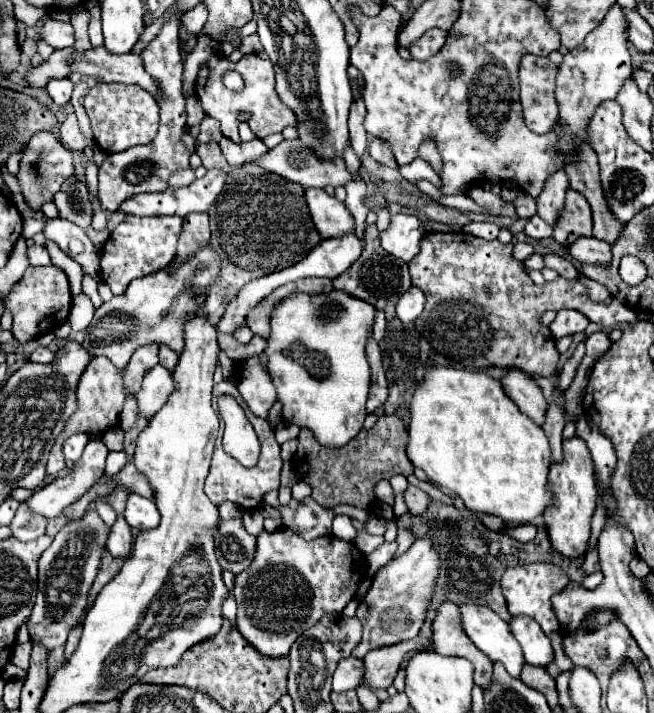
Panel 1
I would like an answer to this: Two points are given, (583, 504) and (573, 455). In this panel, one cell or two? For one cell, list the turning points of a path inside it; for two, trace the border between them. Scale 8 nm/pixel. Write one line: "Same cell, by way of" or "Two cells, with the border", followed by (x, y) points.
Same cell, by way of (578, 480)

